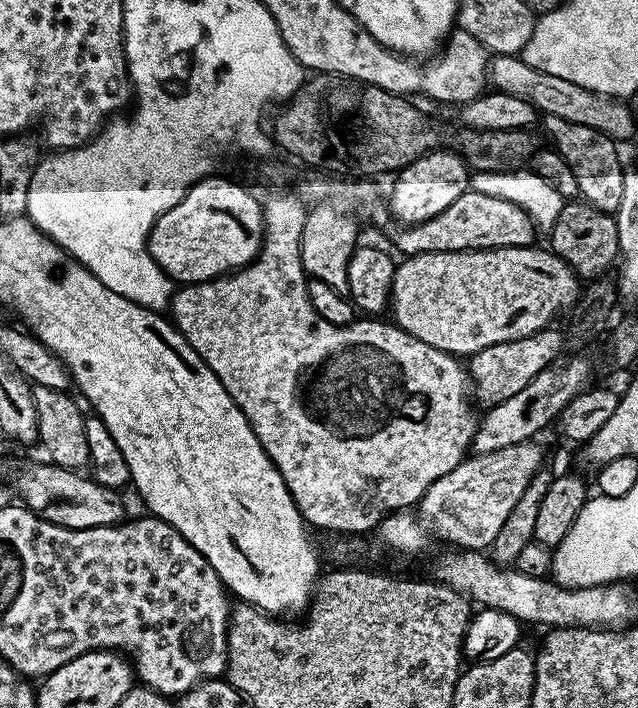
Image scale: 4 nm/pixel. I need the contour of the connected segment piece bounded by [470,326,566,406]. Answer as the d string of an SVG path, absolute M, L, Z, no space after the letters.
M547 326L538 330L536 333L530 334L528 337L518 338L516 341L499 342L497 345L487 346L486 349L471 357L470 363L470 380L474 385L474 392L480 395L480 400L484 406L500 404L506 398L510 398L514 394L518 394L518 390L522 390L532 379L541 372L549 364L561 359L564 344L566 348L566 336L559 332L555 326Z

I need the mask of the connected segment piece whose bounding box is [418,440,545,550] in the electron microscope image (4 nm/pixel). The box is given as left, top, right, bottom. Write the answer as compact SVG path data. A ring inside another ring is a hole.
M527 440L502 450L469 455L450 474L442 474L426 490L418 505L423 523L452 546L462 550L491 549L498 530L510 518L510 510L518 506L530 478L545 463L544 452L536 442Z

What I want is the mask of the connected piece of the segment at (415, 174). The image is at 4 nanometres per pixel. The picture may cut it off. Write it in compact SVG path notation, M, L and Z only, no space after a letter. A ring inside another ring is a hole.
M433 150L427 152L422 158L418 158L395 177L396 185L392 188L392 204L390 212L393 217L397 216L401 225L421 224L434 214L442 214L454 198L470 188L470 169L464 163L463 156L455 150Z

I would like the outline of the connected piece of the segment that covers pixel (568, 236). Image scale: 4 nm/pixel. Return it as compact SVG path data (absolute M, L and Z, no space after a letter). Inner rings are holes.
M568 202L558 214L554 226L550 230L552 243L550 248L556 256L573 269L577 277L600 278L608 267L617 263L620 255L618 242L618 226L615 215L587 202Z

